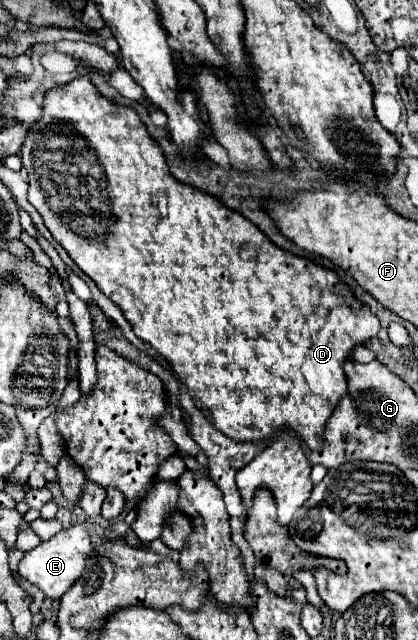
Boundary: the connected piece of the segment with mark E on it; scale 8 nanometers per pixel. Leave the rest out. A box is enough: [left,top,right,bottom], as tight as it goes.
[19,524,93,600]

